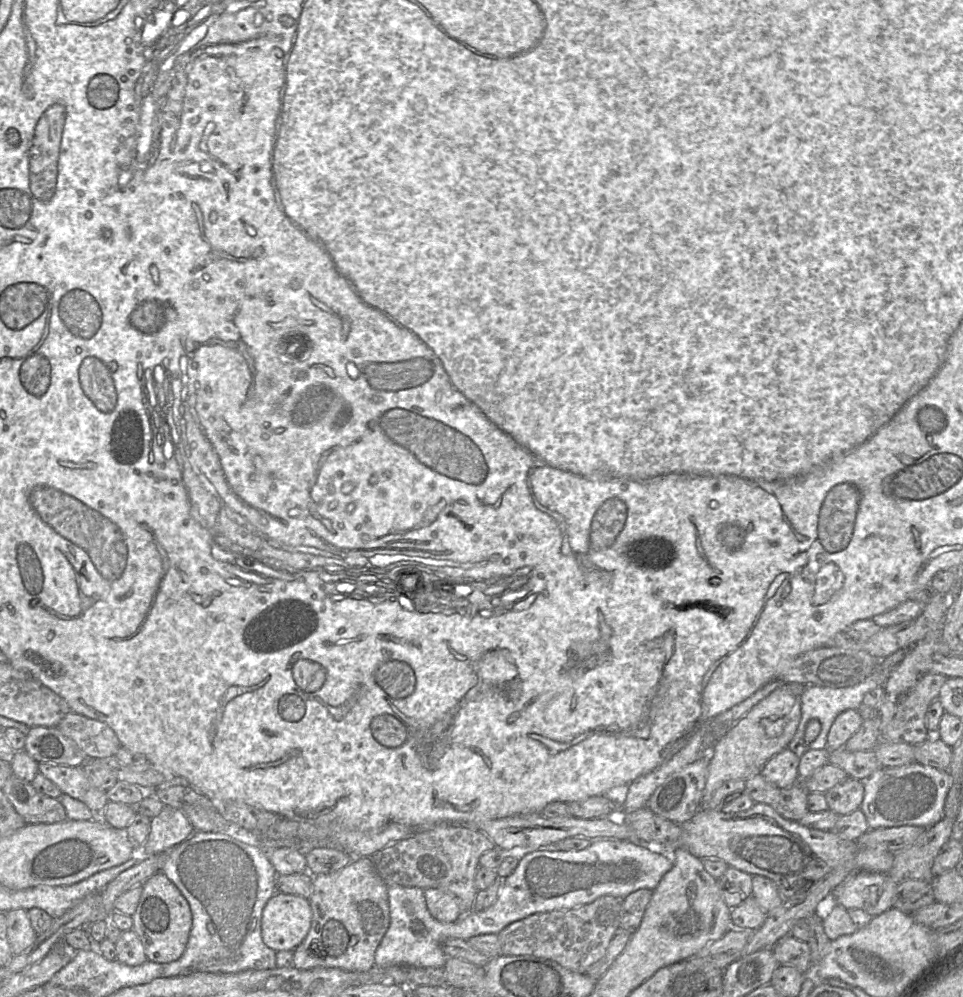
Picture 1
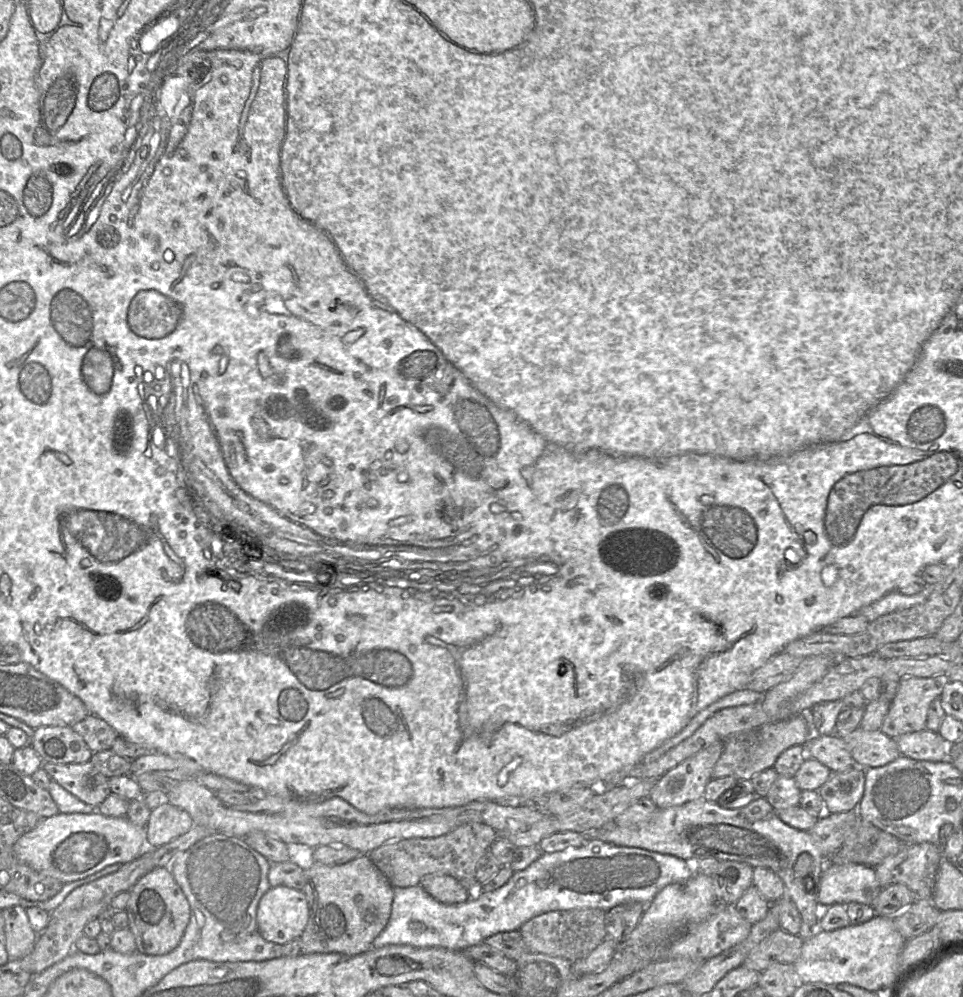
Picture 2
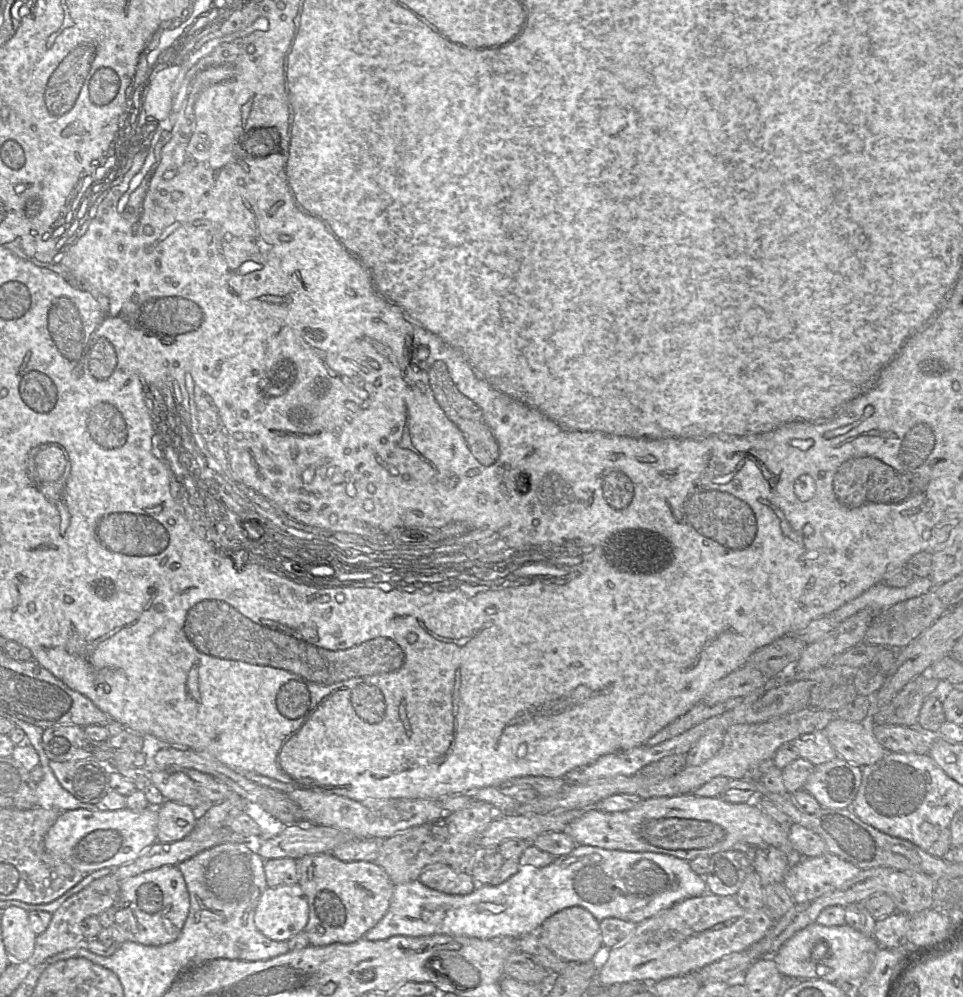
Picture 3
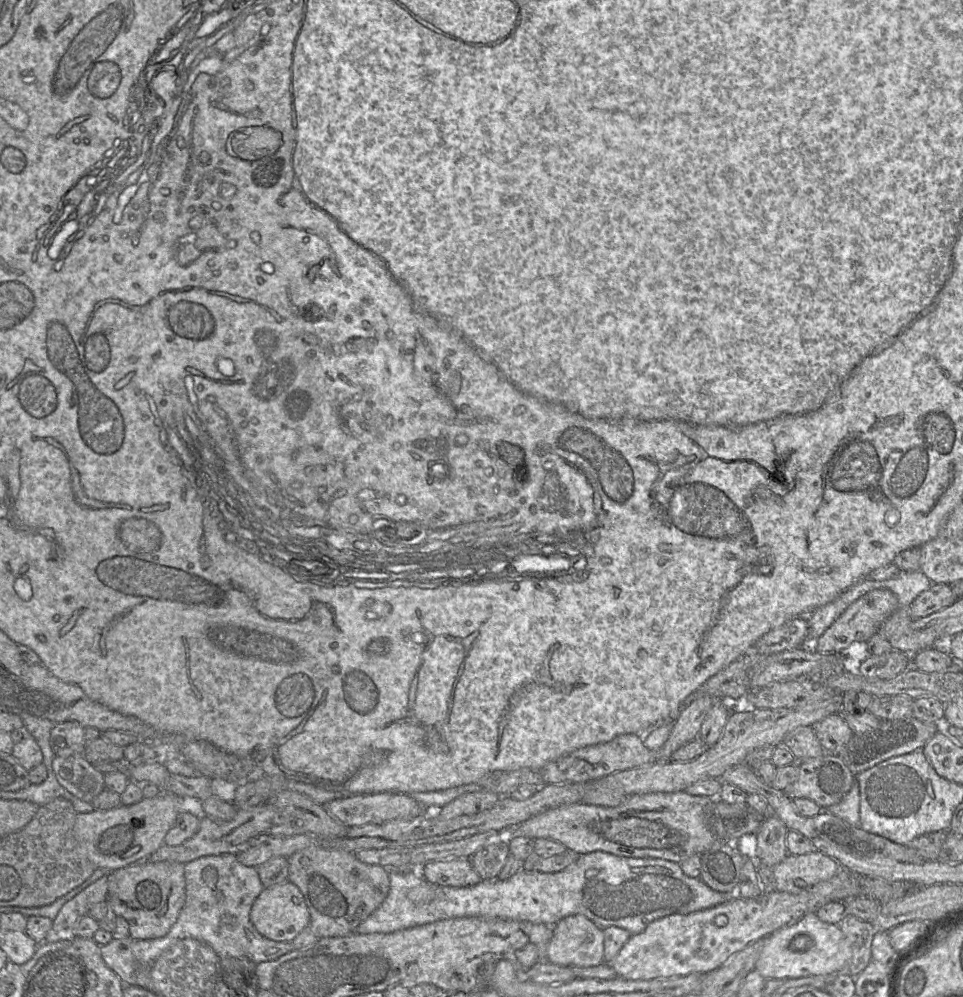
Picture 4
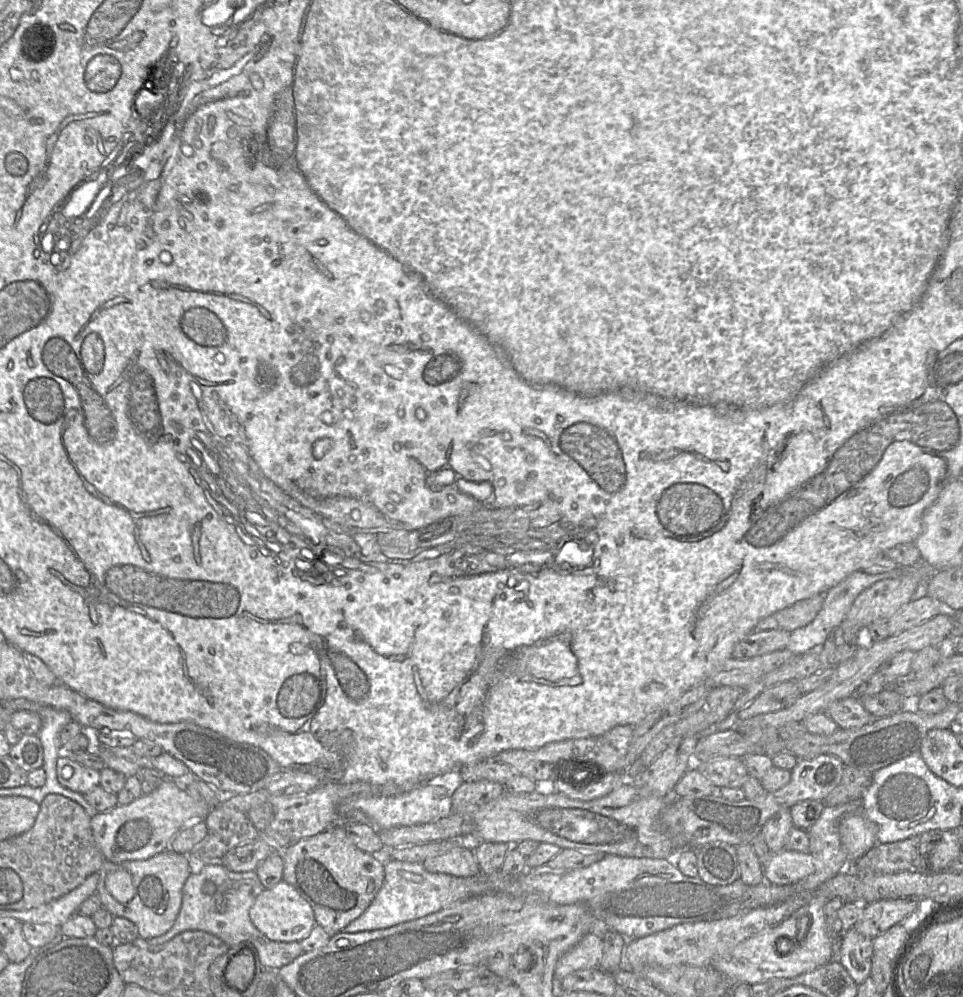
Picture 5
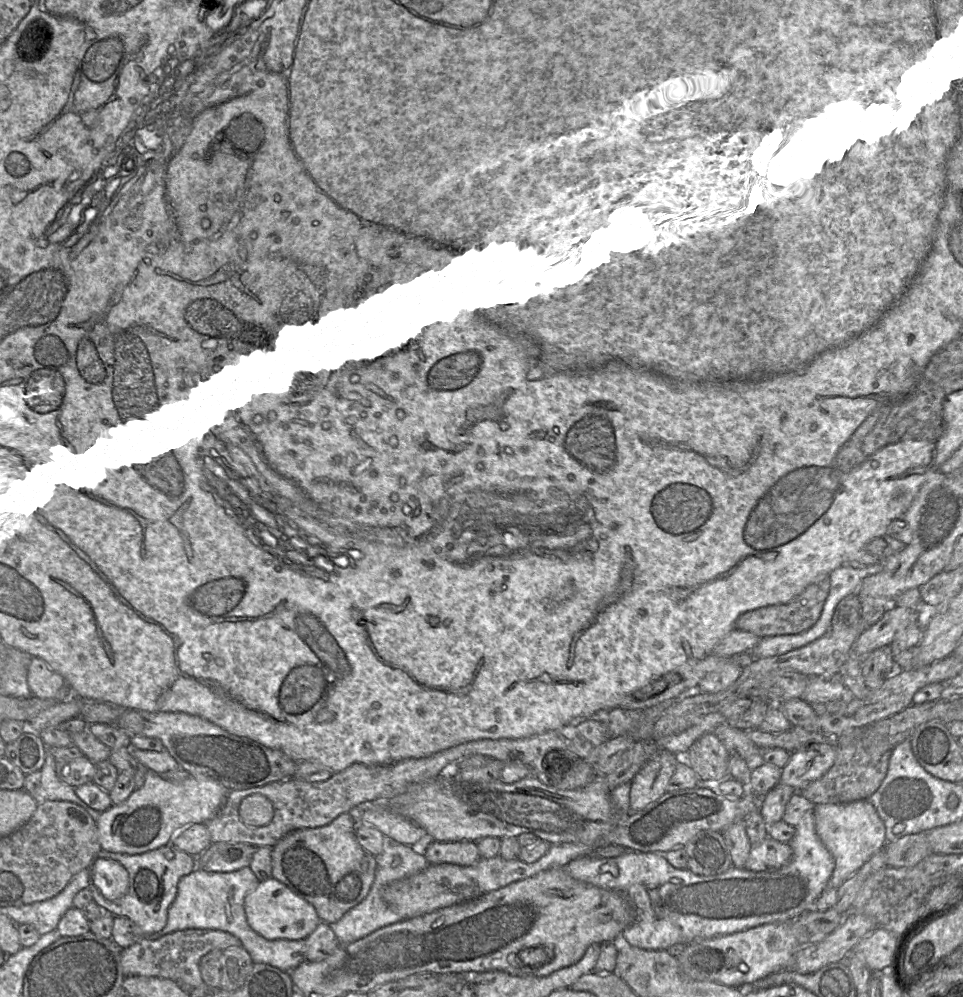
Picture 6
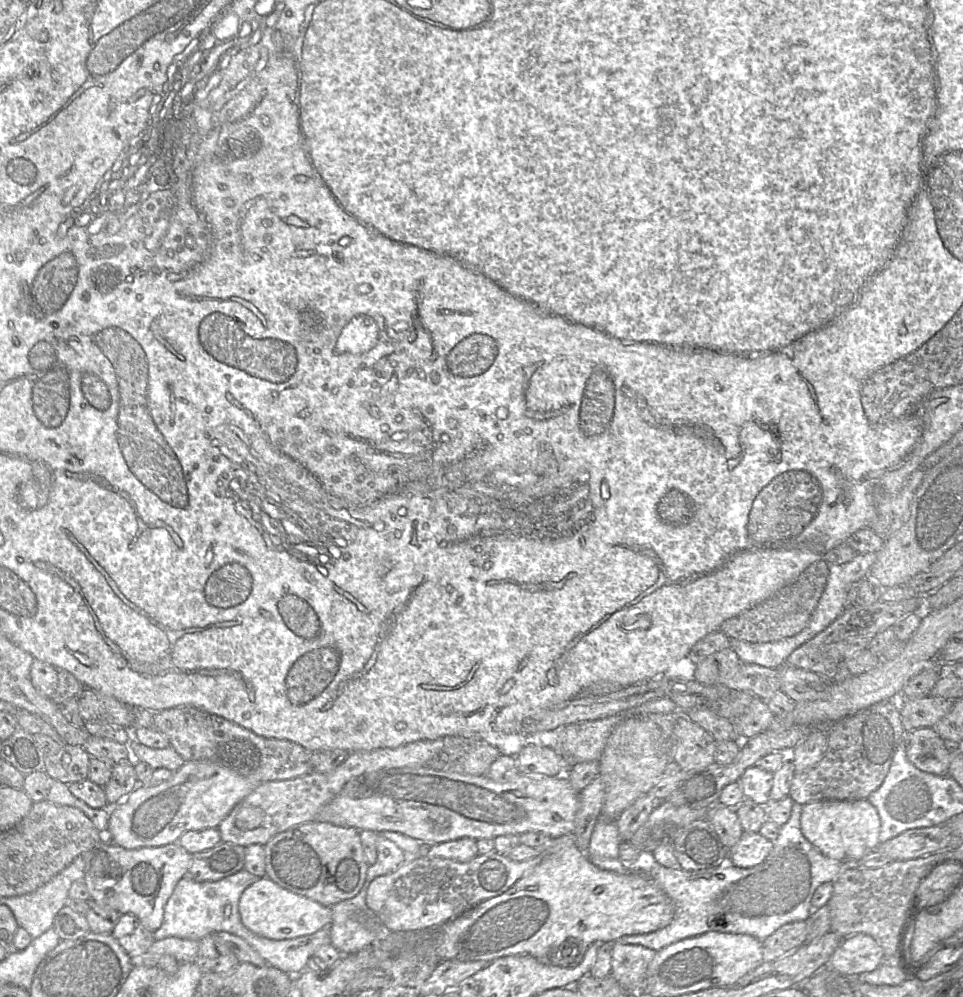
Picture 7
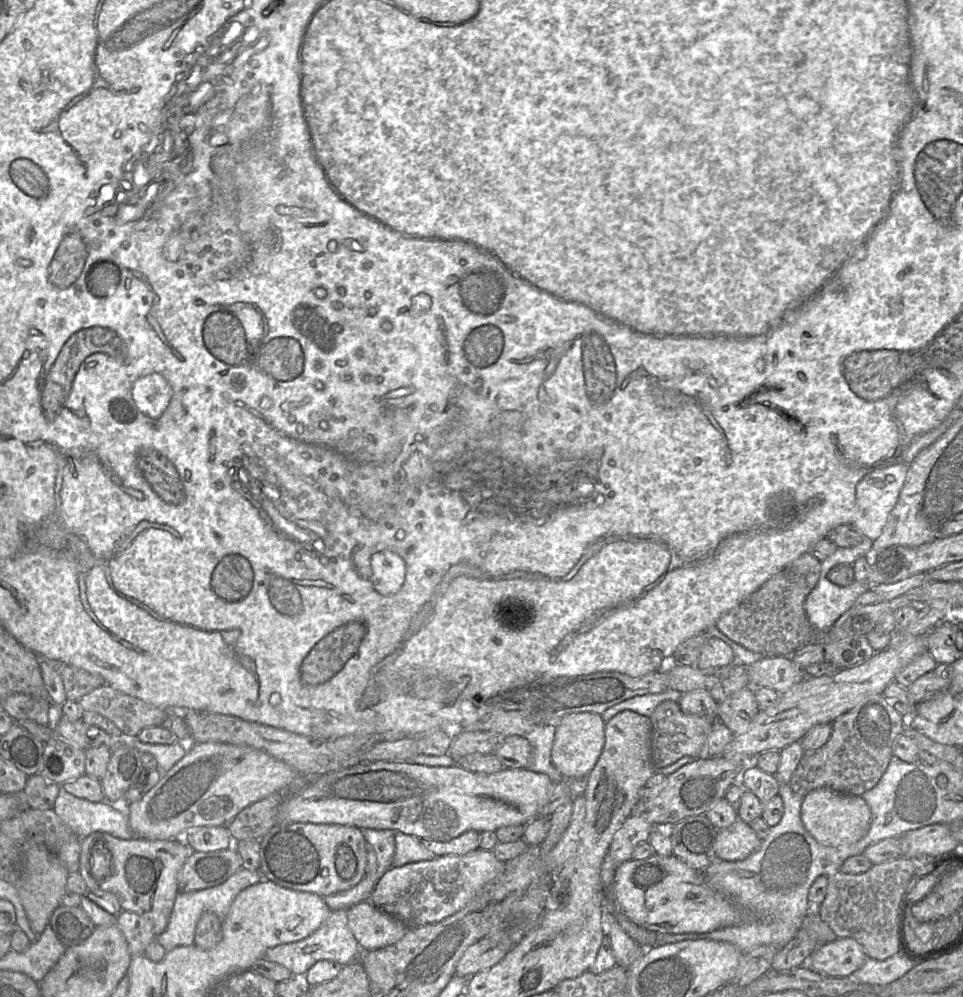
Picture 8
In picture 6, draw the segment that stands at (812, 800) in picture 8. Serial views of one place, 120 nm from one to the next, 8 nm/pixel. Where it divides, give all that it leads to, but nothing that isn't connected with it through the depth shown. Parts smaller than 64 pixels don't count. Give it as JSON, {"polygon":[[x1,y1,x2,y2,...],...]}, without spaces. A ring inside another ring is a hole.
{"polygon":[[867,799,844,804,816,804,813,815,816,833,835,860,826,889,838,889,886,844,885,825]]}

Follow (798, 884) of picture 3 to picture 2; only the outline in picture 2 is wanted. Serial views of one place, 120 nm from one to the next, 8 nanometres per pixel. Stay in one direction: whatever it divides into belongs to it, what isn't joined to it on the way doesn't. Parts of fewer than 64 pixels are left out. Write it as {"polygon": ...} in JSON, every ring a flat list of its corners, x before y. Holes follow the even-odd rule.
{"polygon":[[827,864,821,874,818,902,822,907,858,902,871,905,881,891,875,868,864,864]]}

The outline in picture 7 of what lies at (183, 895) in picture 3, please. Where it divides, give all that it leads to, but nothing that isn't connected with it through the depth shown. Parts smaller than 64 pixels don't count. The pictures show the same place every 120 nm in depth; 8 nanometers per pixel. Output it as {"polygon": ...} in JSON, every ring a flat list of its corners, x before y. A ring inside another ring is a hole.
{"polygon":[[102,835,102,841,95,849,83,854,85,862,83,882,86,885,92,899,98,905,110,907,119,914,131,914,151,932,155,932,163,923,164,907,171,896,178,881,186,876,192,862,192,854,187,852,178,842,160,847,143,847,137,849,125,849,111,842,106,835],[97,855,102,855,105,870,93,871,93,860]]}

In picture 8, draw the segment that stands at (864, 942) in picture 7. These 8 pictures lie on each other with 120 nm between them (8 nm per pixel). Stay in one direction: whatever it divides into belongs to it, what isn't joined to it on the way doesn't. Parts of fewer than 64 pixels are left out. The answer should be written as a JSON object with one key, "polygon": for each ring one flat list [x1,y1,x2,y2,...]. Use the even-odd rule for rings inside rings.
{"polygon":[[837,938,819,945,803,966,830,976,845,978,863,966,867,955,860,943,852,938]]}

